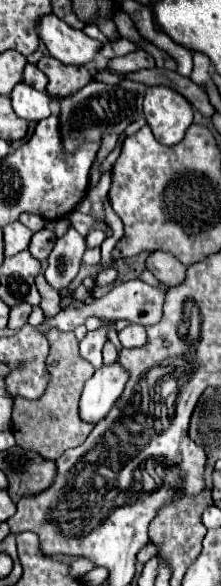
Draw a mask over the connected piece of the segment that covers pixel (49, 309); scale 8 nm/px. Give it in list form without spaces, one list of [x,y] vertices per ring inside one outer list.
[[[44,267],[40,271],[40,275],[36,277],[36,285],[38,285],[38,291],[42,295],[40,309],[44,311],[46,319],[52,319],[52,317],[56,317],[60,313],[60,293],[54,287],[50,287],[50,283],[44,279],[42,273],[44,273]]]

